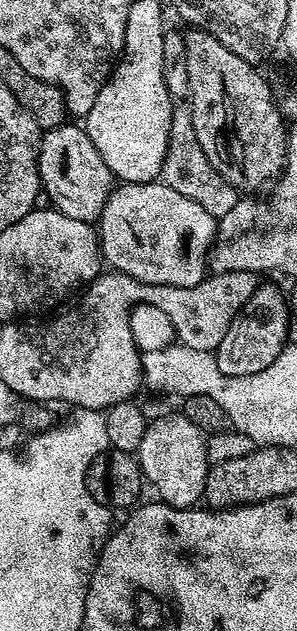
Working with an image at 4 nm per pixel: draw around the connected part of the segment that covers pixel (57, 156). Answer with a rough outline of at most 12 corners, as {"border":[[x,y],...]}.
{"border":[[86,128],[42,134],[39,183],[69,219],[95,223],[113,174]]}

